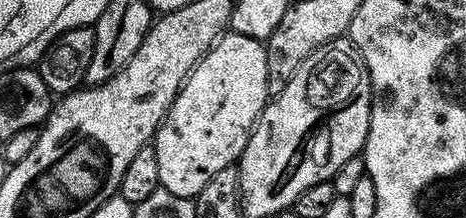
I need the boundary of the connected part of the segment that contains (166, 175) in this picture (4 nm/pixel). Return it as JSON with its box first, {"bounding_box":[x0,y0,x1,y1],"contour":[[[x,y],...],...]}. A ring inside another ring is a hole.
{"bounding_box":[155,33,267,200],"contour":[[[227,33],[204,55],[177,93],[167,116],[155,133],[159,185],[178,197],[194,200],[221,169],[232,166],[241,156],[263,108],[267,106],[267,48],[253,37]]]}

